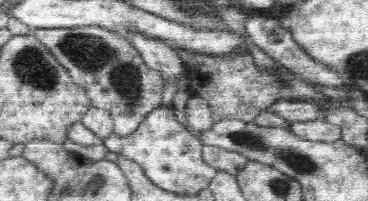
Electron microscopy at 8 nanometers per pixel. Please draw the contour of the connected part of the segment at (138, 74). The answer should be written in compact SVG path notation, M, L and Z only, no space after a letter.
M100 26L52 28L31 30L30 33L44 45L71 75L76 86L86 91L94 107L108 110L114 122L112 133L129 136L142 120L162 104L166 81L161 73L150 69L139 51L119 33Z

